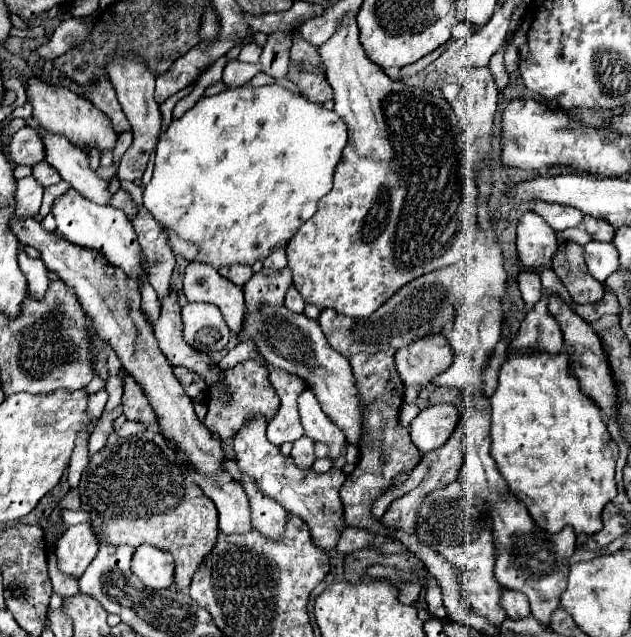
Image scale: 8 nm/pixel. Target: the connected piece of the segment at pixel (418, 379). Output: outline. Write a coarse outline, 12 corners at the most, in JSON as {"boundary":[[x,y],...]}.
{"boundary":[[444,333],[400,347],[402,381],[422,389],[450,365]]}

